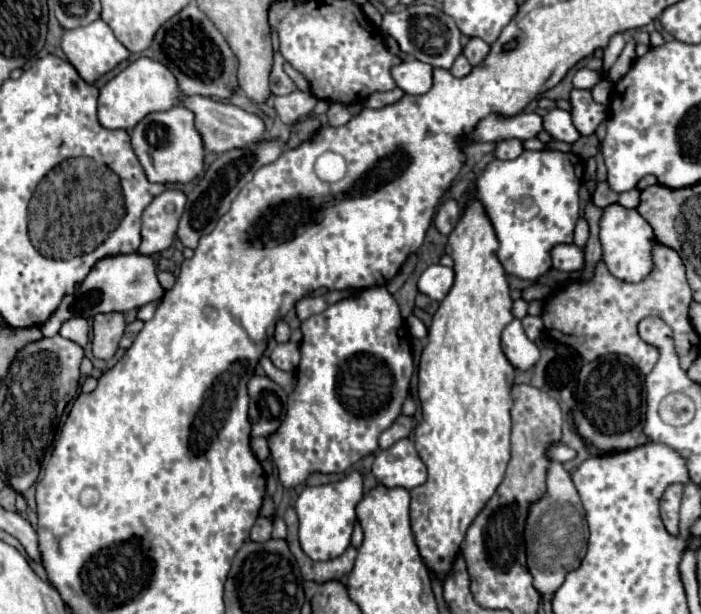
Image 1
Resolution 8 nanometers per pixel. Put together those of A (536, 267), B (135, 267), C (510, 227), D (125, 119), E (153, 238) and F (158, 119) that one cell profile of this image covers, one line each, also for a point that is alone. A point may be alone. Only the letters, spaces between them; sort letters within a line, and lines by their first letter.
A C
B
D
E
F

